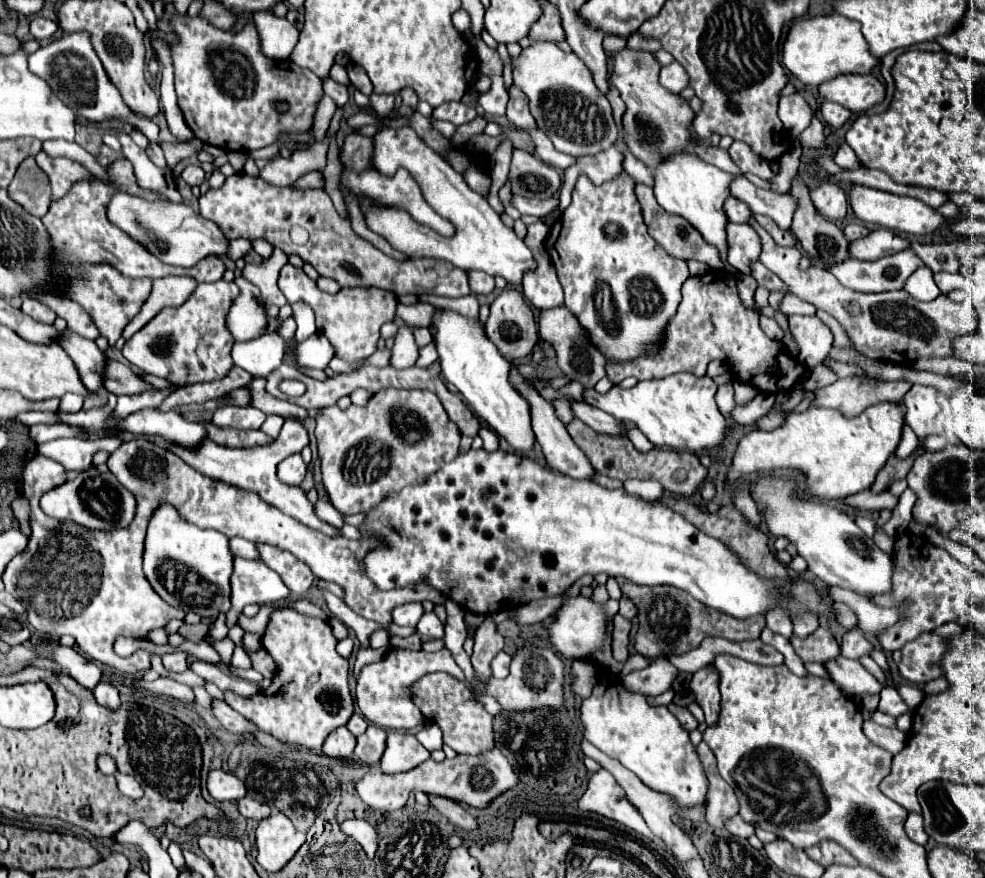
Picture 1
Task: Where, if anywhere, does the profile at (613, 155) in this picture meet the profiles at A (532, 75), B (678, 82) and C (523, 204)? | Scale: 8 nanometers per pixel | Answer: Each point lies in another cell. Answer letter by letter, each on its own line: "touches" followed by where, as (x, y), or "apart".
A: touches (595, 154)
B: apart
C: touches (559, 201)

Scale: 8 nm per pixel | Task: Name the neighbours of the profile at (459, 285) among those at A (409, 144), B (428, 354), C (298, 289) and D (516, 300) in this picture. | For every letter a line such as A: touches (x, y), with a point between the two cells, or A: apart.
A: touches (440, 258)
B: apart
C: touches (370, 286)
D: apart

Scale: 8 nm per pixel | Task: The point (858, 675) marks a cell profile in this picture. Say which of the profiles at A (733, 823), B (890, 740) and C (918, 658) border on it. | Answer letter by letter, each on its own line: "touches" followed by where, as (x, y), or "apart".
A: apart
B: apart
C: apart

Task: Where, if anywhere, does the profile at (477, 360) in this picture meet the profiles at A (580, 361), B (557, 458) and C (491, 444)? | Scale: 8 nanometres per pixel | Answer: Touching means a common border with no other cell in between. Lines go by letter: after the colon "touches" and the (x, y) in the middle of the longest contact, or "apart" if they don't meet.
A: apart
B: touches (525, 400)
C: touches (492, 429)

